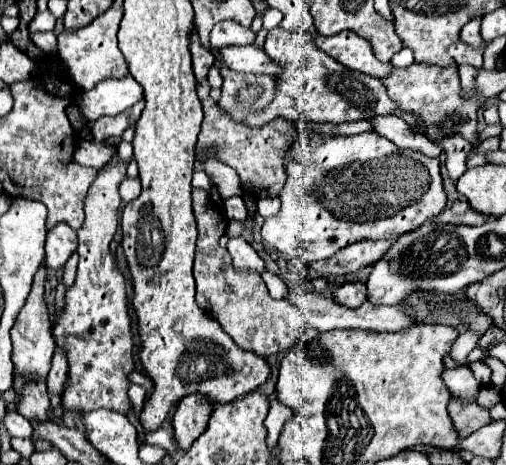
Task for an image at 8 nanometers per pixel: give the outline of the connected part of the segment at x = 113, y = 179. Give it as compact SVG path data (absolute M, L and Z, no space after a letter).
M118 153L98 171L98 177L88 189L84 201L86 221L78 229L78 275L72 289L66 291L66 307L58 317L54 327L56 345L66 349L68 357L68 383L62 395L62 405L66 409L92 411L98 407L126 413L132 403L126 395L130 383L126 375L134 371L132 359L132 331L126 305L124 277L116 267L116 259L110 255L108 237L116 235L118 211L122 199L118 195L118 185L126 179L128 163L118 159Z

